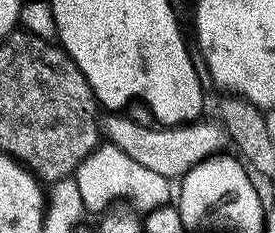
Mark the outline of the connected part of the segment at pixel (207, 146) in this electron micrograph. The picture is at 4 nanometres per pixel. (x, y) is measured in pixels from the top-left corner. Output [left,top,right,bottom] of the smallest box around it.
[101,111,229,179]

